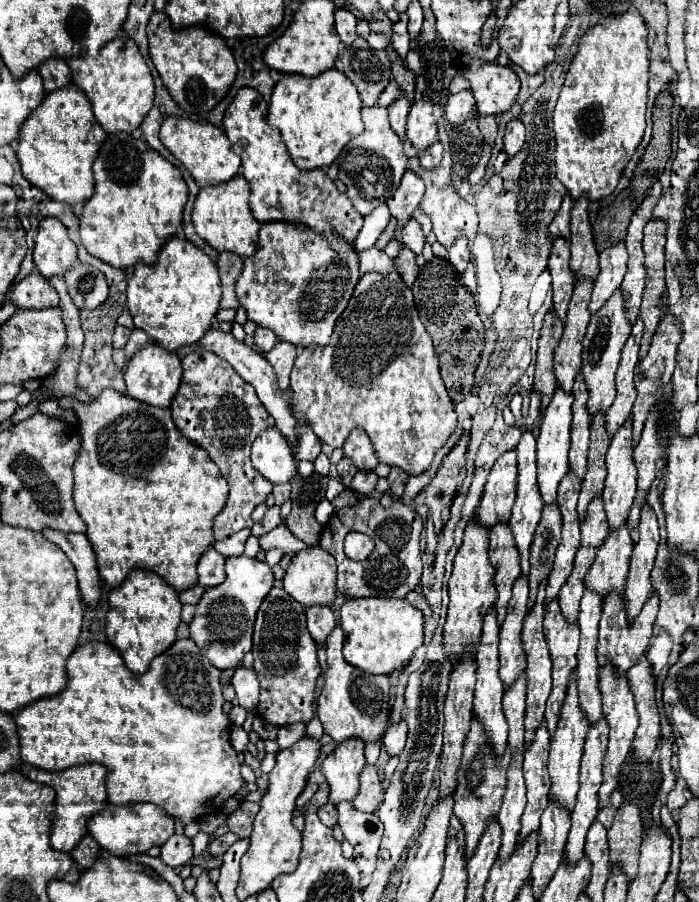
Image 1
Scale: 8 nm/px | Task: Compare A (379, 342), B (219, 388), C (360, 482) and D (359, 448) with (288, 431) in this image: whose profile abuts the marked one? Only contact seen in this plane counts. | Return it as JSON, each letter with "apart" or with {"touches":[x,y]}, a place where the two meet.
{"A":{"touches":[291,407]},"B":{"touches":[243,380]},"C":"apart","D":"apart"}

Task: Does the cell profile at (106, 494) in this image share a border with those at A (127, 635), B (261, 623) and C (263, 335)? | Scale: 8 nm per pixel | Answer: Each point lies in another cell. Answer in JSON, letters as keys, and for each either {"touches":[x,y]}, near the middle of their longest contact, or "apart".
{"A":{"touches":[147,570]},"B":"apart","C":"apart"}

